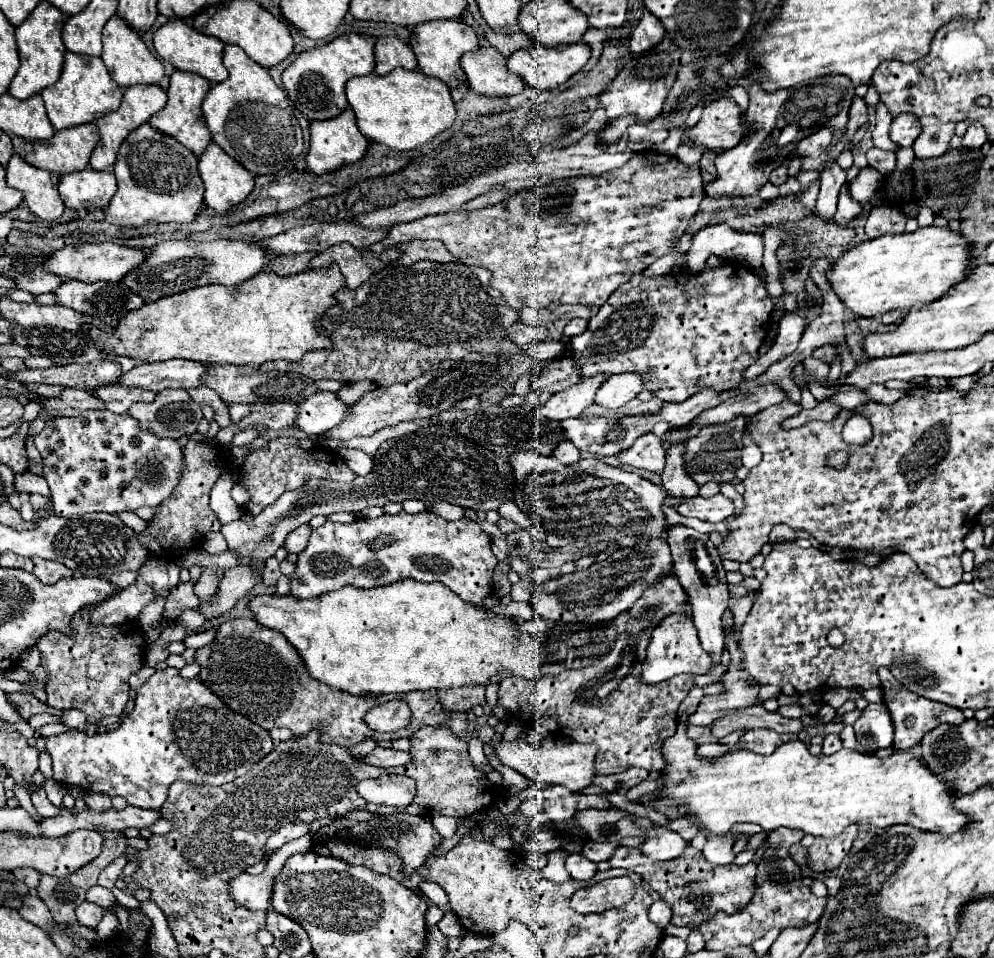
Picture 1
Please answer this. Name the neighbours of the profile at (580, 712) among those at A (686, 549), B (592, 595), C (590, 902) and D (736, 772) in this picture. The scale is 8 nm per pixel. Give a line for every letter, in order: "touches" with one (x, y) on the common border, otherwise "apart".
A: touches (681, 586)
B: touches (610, 618)
C: apart
D: touches (662, 746)

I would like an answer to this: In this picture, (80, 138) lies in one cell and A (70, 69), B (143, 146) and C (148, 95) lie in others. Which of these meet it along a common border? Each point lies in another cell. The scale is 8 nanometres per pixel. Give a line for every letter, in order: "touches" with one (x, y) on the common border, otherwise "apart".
A: touches (74, 126)
B: apart
C: touches (96, 144)

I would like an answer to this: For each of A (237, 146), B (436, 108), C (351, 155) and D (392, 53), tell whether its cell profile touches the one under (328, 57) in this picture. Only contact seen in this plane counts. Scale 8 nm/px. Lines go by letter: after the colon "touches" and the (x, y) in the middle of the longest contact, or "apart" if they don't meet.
A: touches (288, 98)
B: touches (348, 80)
C: touches (330, 118)
D: touches (374, 54)

